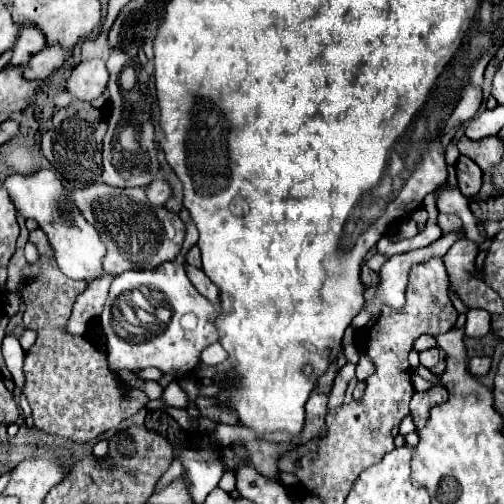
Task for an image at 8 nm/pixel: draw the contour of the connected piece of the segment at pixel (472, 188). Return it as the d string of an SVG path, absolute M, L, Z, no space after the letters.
M463 154L459 156L459 162L457 162L457 182L459 182L461 194L467 198L473 198L481 190L481 184L483 184L481 168Z

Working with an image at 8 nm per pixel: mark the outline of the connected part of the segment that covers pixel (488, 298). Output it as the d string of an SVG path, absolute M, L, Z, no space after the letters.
M467 238L451 246L451 250L443 256L451 286L465 304L471 304L469 308L483 308L491 314L499 314L503 312L503 300L497 296L495 290L483 284L483 280L473 276L475 256L477 246Z

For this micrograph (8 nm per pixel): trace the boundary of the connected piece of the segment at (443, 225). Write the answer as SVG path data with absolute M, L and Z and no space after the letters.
M443 214L443 218L437 218L437 224L443 232L459 232L461 230L461 220L455 214Z

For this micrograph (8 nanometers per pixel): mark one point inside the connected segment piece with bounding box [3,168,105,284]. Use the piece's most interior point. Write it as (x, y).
(78, 248)

